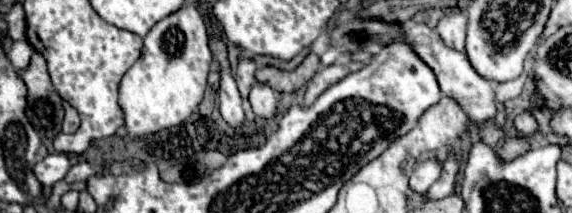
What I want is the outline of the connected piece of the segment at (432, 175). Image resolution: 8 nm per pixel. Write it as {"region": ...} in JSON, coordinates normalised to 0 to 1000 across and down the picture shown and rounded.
{"region":[[[747,751],[726,789],[722,826],[715,836],[715,883],[729,911],[740,911],[767,836],[767,817],[771,817],[771,761],[767,751]]]}

